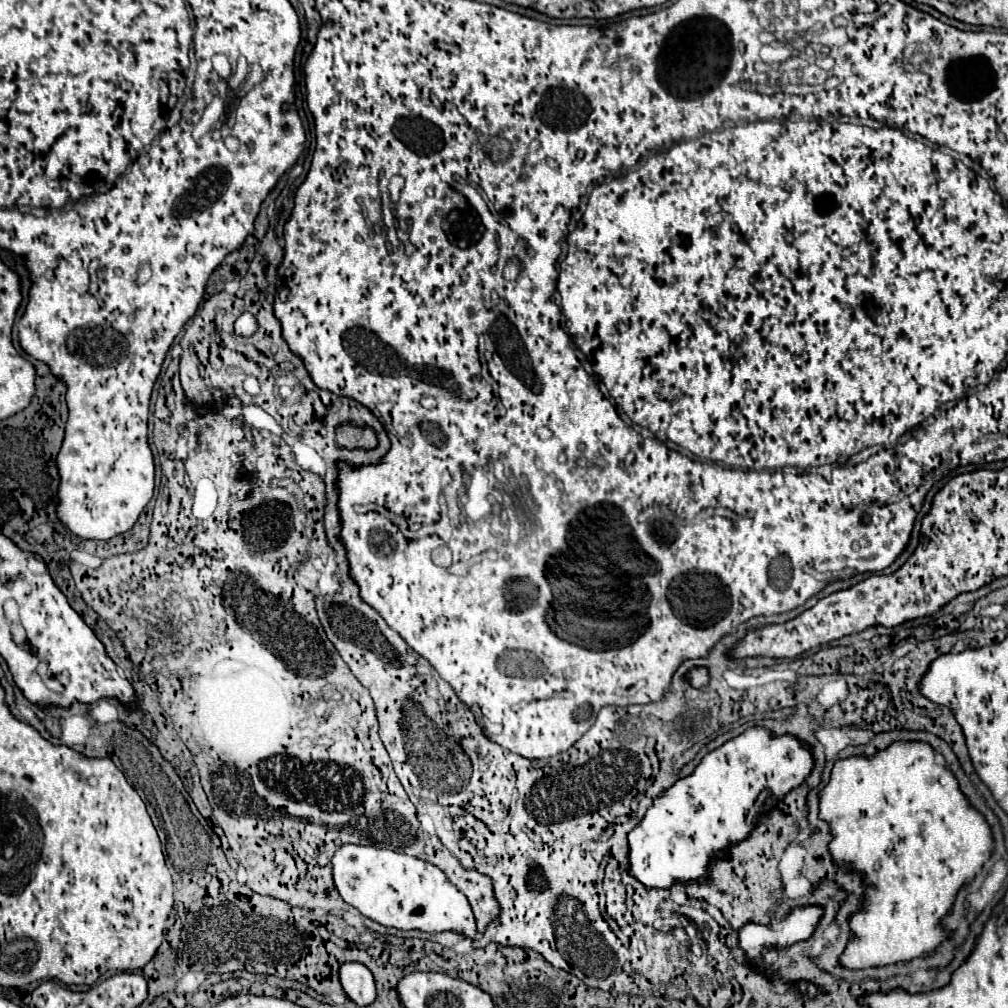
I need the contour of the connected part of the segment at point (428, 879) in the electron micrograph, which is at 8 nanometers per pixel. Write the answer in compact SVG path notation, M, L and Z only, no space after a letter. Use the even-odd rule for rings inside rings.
M341 845L331 863L335 887L339 889L343 901L359 909L361 915L385 927L403 931L455 931L475 939L477 927L471 905L439 867L405 853L361 845Z

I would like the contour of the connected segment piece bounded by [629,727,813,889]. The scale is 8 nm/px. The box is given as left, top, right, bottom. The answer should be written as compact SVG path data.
M753 727L707 753L695 773L679 779L647 809L643 821L629 833L629 871L647 887L667 889L671 883L703 879L709 859L727 857L727 847L749 835L745 815L761 789L783 797L801 785L813 769L809 745L791 735L771 737Z

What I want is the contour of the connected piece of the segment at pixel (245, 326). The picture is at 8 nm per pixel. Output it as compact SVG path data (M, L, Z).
M243 313L235 321L235 333L237 335L253 335L257 331L257 319L251 313Z

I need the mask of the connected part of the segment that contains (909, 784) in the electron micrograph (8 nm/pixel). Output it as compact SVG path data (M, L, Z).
M893 741L887 749L877 751L871 759L869 757L839 759L831 769L829 783L819 791L819 817L829 823L829 829L833 833L833 841L829 843L829 853L833 857L833 863L845 867L851 873L863 873L863 885L865 885L865 901L863 907L849 917L849 927L853 937L849 939L845 951L841 953L839 963L847 969L869 969L933 955L935 949L947 939L947 931L941 927L941 919L953 909L957 891L975 879L975 875L983 869L985 861L993 853L993 833L987 819L973 805L969 805L969 799L959 789L957 777L953 777L953 773L945 765L935 763L933 747L923 741Z

